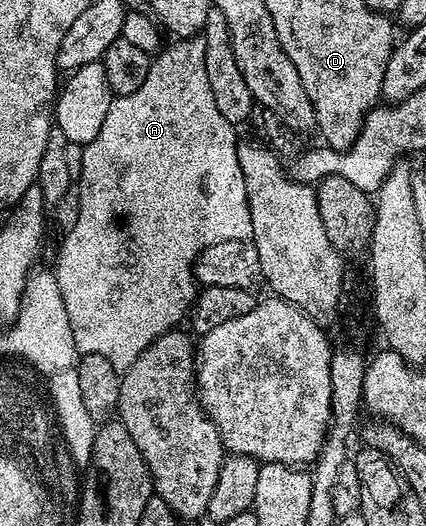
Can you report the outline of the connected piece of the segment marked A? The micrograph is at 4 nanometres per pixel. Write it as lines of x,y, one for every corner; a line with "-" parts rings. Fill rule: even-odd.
201,35
175,39
168,43
153,57
148,78
140,85
140,90
132,90
127,96
114,96
104,117
104,126
100,134
85,144
82,150
80,174
76,177
76,196
78,192
78,217
74,220
74,229
62,240
62,249
58,252
56,275
60,282
60,295
64,297
64,306
68,310
68,322
72,322
72,338
82,354
100,354
112,362
119,374
125,372
132,362
149,344
165,332
177,329
189,313
196,295
194,279
194,260
216,242
229,240
250,240
252,234
252,214
248,210
248,194
244,186
243,174
238,162
238,145
235,125
220,114
216,107
216,98
212,98
212,86
208,86
208,70
204,66
206,44

